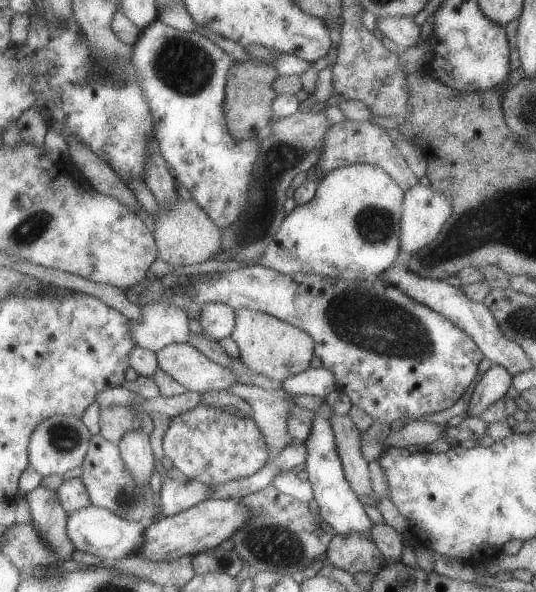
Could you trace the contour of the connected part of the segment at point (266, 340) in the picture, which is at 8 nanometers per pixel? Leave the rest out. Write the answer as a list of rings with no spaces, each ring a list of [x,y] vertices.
[[[245,308],[235,311],[236,324],[231,337],[239,346],[241,361],[250,370],[282,382],[310,368],[310,360],[315,356],[315,342],[308,333],[268,313]]]

